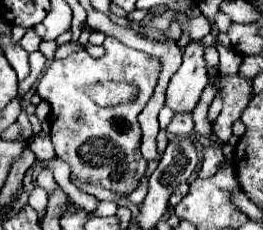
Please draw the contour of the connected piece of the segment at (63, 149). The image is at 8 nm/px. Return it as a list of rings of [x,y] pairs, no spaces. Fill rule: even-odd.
[[[106,36],[104,40],[104,48],[106,54],[102,58],[92,58],[86,50],[80,50],[76,54],[70,54],[62,60],[52,60],[52,66],[46,68],[44,76],[38,80],[36,86],[36,94],[46,100],[52,108],[50,112],[50,136],[52,136],[52,144],[56,150],[56,156],[62,158],[64,162],[70,164],[70,176],[78,182],[88,182],[94,186],[102,186],[114,192],[132,192],[138,184],[138,180],[144,176],[146,172],[146,160],[140,154],[140,126],[136,116],[142,112],[142,108],[146,106],[146,102],[150,100],[154,86],[158,84],[158,76],[162,70],[162,62],[156,56],[150,56],[146,52],[134,50],[124,46],[120,40],[116,40],[114,36]],[[96,82],[130,82],[136,86],[136,96],[126,102],[126,104],[116,104],[116,106],[98,106],[88,94],[86,88],[96,84]]]

